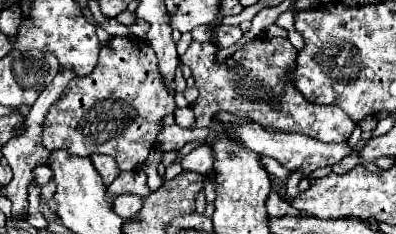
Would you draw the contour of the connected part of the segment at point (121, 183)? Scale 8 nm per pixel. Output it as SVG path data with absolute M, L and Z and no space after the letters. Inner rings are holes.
M139 168L139 173L136 170L121 172L119 176L108 187L106 193L107 202L112 206L112 197L123 193L137 194L145 198L150 195L151 191L147 185L146 175L142 169Z

